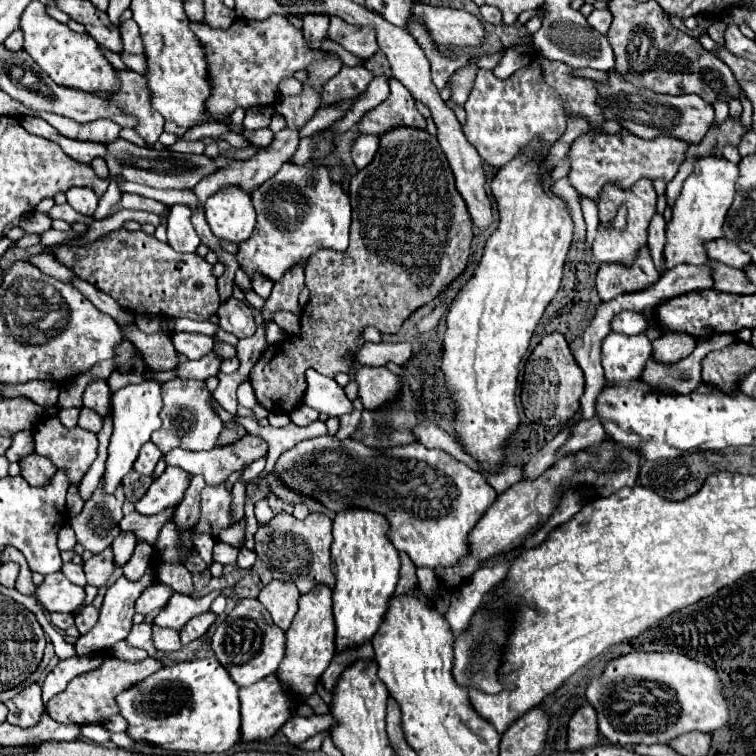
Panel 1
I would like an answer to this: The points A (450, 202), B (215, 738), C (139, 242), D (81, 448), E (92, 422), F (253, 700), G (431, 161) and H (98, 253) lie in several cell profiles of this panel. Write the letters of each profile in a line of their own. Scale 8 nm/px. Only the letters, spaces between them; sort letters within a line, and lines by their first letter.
A G
B
C H
D
E
F

